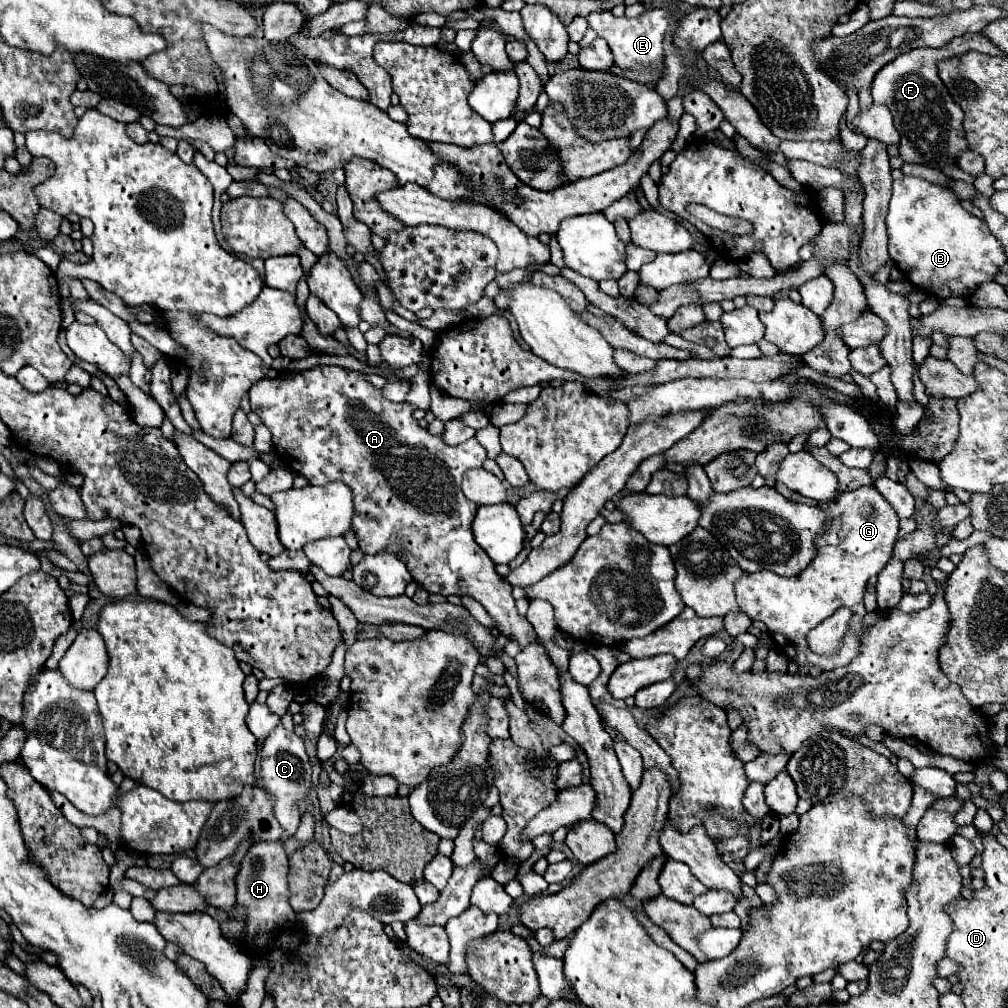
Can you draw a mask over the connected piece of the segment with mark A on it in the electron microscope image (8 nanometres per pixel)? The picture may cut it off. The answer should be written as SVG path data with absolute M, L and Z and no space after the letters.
M318 365L314 369L308 369L308 371L302 371L302 373L294 373L294 375L288 375L288 377L276 377L276 379L262 379L262 381L256 381L250 391L250 403L252 403L252 409L258 413L258 417L262 419L262 423L270 429L272 433L272 445L274 445L274 453L276 457L284 463L286 469L294 471L294 473L300 473L304 475L312 485L326 485L328 481L344 481L346 485L350 485L350 489L354 491L354 505L358 509L358 513L354 515L354 533L358 537L358 543L360 543L360 549L368 555L376 555L380 551L384 551L386 547L390 545L400 545L404 551L402 551L402 561L406 563L408 571L412 573L414 581L422 583L424 587L428 587L430 593L440 593L444 597L448 595L470 595L474 597L478 603L484 605L484 609L496 619L498 623L498 629L500 633L508 635L510 639L516 639L520 643L520 647L524 649L526 645L530 645L530 641L536 641L536 633L532 629L532 625L518 615L516 611L516 605L514 605L514 597L510 595L510 585L504 583L504 577L496 573L496 565L494 561L486 555L486 551L474 541L474 535L472 535L472 521L476 517L476 509L478 505L472 503L464 493L462 493L462 477L468 469L476 469L476 467L482 467L482 463L486 461L486 449L476 441L476 439L468 439L460 445L448 445L442 441L442 435L432 435L428 429L420 427L420 423L416 421L414 417L414 411L416 407L412 403L394 403L390 399L384 399L382 397L382 391L378 387L374 387L360 371L352 371L352 369L344 369L344 367L336 367L336 365Z

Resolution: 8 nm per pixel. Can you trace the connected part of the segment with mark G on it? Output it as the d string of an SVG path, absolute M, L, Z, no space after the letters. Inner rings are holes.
M862 487L856 491L848 491L848 493L840 493L834 501L822 505L818 503L826 513L828 513L828 531L822 533L822 537L818 537L818 557L814 561L810 561L810 565L796 577L780 577L776 573L770 571L758 571L758 573L744 573L736 583L734 583L734 591L736 591L736 601L740 605L740 609L750 617L750 619L758 619L762 623L766 623L768 633L776 645L778 651L786 653L786 657L796 663L798 667L820 667L822 671L832 671L836 667L844 667L848 665L862 647L862 619L866 615L864 609L864 593L866 593L866 583L870 577L878 575L884 565L890 561L890 553L894 547L894 541L898 539L898 513L896 509L874 489L874 487ZM838 607L848 607L852 609L854 617L850 621L850 629L844 637L844 645L840 647L840 651L834 657L822 657L810 651L808 643L806 643L806 635L810 629L814 629L818 623L822 623L826 617L830 617Z

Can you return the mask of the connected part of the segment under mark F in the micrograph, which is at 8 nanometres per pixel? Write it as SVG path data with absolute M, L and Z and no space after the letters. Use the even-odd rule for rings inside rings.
M970 33L956 37L952 45L940 47L940 49L912 49L910 53L896 57L890 61L890 65L884 65L874 81L872 81L872 97L876 103L884 103L892 117L894 127L900 133L900 157L906 163L922 163L930 167L942 167L950 161L956 161L956 155L968 147L968 141L964 137L962 129L962 109L954 103L948 89L938 79L936 63L942 59L948 59L952 55L966 53L966 47L970 51L982 51L986 55L1004 57L1006 53L1002 49L996 49L996 45L982 37L982 33ZM934 127L938 127L938 139L932 139Z

